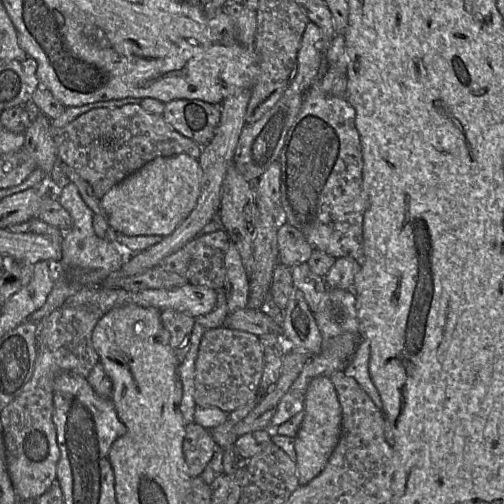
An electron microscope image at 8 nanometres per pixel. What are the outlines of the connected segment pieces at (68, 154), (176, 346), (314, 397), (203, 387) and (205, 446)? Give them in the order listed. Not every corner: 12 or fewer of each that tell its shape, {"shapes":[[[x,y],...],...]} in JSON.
{"shapes":[[[138,104],[51,126],[99,199],[156,157],[202,146]],[[173,309],[161,310],[170,347],[182,363],[196,319]],[[329,376],[310,381],[294,437],[300,485],[320,474],[340,438]],[[206,330],[196,405],[230,413],[258,400],[258,336]],[[186,424],[183,454],[192,478],[216,450],[208,429]]]}

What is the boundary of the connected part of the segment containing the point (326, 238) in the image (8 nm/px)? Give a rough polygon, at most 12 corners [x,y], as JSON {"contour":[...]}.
{"contour":[[304,94],[278,161],[313,250],[363,257],[356,111]]}

